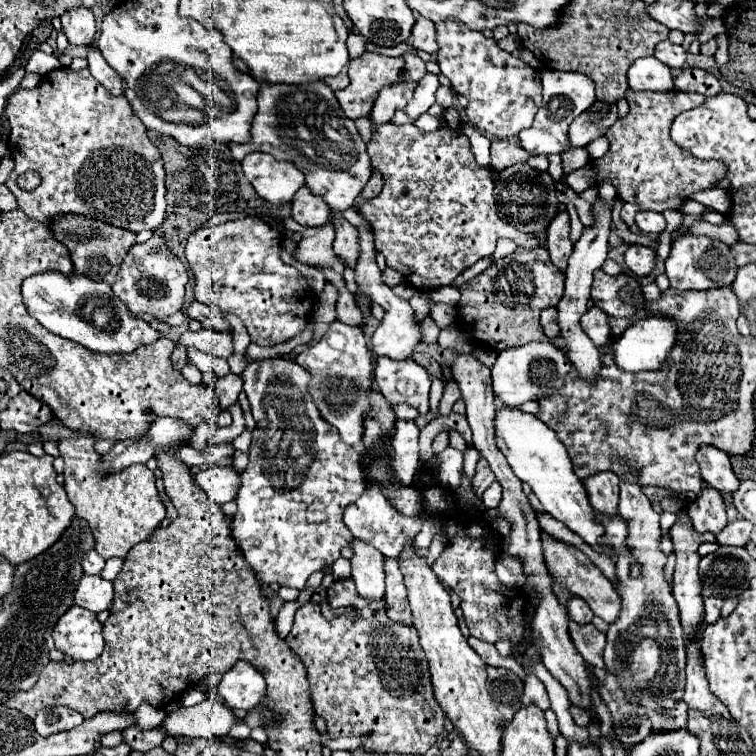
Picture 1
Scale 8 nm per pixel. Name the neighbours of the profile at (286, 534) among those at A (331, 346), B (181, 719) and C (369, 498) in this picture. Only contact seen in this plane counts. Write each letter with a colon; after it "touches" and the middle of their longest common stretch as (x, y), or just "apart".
A: touches (312, 397)
B: apart
C: touches (347, 506)

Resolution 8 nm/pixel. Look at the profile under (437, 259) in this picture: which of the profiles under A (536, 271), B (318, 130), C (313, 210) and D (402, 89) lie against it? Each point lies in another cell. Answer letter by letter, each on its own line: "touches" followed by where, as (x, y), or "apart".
A: touches (529, 249)
B: touches (369, 158)
C: apart
D: touches (382, 123)

